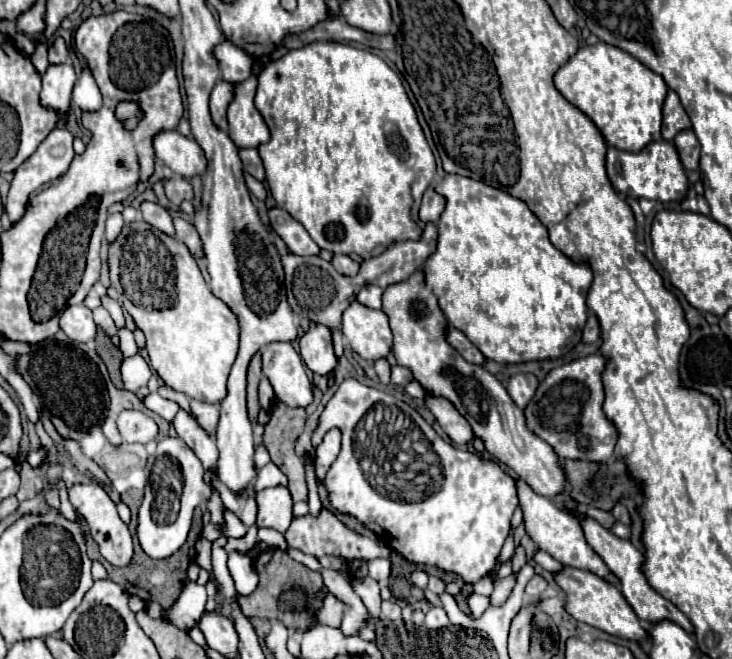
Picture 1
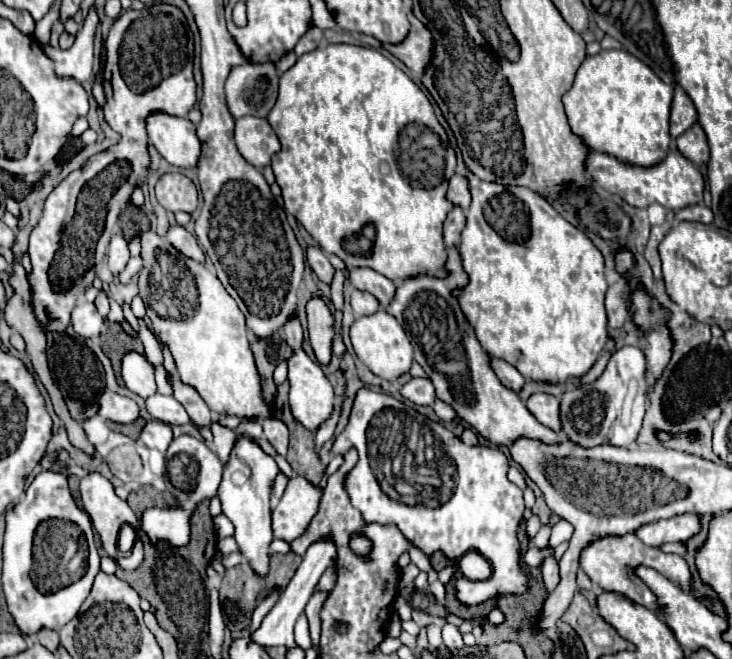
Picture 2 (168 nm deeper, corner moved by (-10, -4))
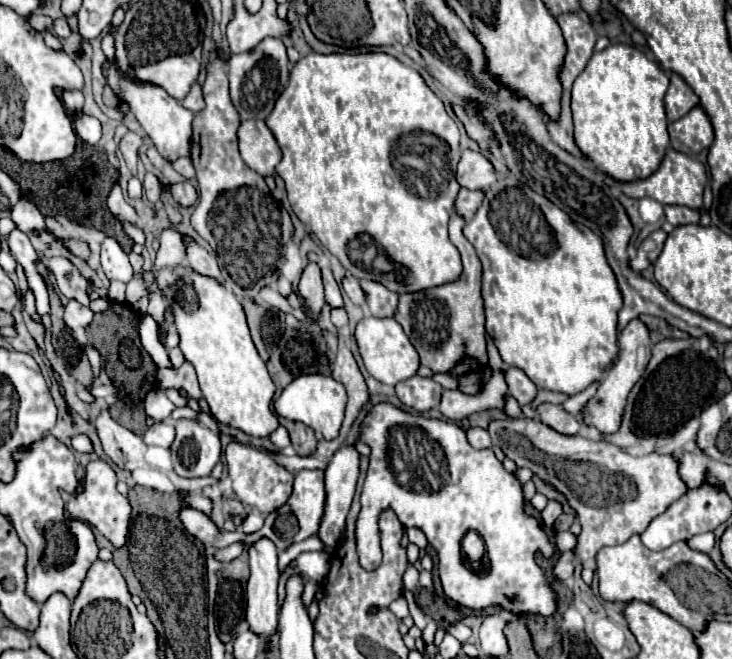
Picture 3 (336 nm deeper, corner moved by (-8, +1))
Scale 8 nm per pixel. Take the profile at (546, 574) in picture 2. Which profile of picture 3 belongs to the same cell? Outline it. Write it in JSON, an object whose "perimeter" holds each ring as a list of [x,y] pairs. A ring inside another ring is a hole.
{"perimeter":[[[566,551],[566,553],[560,553],[556,565],[554,565],[554,575],[562,581],[566,581],[568,577],[574,575],[574,553],[572,551]]]}

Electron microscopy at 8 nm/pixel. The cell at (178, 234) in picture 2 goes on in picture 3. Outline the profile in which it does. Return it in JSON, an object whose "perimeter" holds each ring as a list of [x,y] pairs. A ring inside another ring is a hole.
{"perimeter":[[[188,241],[186,245],[186,253],[188,253],[188,261],[192,265],[192,269],[200,275],[206,277],[214,277],[220,279],[220,267],[216,261],[216,255],[208,253],[204,247],[200,247],[196,241]]]}

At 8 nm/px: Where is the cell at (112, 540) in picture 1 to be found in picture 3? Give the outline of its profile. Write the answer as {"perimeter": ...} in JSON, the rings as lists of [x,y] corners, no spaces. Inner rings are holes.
{"perimeter":[[[90,461],[86,465],[86,483],[84,483],[84,491],[82,495],[76,497],[68,497],[66,501],[66,513],[72,519],[82,519],[88,521],[90,525],[94,525],[106,539],[112,541],[114,547],[124,547],[126,537],[128,537],[128,529],[130,529],[130,519],[132,519],[132,509],[126,497],[122,497],[116,491],[116,473],[114,469],[106,463],[106,461]]]}

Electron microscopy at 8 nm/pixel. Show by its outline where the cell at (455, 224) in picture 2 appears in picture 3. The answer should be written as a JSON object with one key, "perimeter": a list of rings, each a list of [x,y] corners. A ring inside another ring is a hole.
{"perimeter":[[[460,189],[458,197],[456,197],[456,211],[464,217],[464,219],[472,219],[476,215],[476,209],[480,207],[480,201],[484,199],[484,191],[470,191],[470,189]]]}

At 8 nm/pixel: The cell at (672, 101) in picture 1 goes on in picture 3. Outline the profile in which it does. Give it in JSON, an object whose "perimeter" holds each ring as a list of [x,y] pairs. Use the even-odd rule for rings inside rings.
{"perimeter":[[[678,73],[670,75],[670,87],[666,91],[666,99],[664,101],[666,101],[666,115],[668,115],[670,123],[678,121],[692,107],[698,105],[696,93],[690,89],[690,85]]]}

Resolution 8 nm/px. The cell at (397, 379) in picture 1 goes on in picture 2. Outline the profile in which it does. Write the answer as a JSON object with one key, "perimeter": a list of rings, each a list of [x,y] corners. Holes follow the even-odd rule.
{"perimeter":[[[412,378],[410,382],[406,382],[402,388],[400,388],[400,394],[414,402],[414,404],[432,404],[434,402],[434,386],[428,378]]]}

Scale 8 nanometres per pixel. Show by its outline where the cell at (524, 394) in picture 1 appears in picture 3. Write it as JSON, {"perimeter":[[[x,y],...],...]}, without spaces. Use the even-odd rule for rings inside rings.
{"perimeter":[[[544,403],[538,407],[538,415],[540,415],[542,423],[546,423],[548,427],[552,427],[554,431],[558,431],[562,435],[578,435],[580,433],[580,423],[576,421],[576,417],[566,413],[560,405]]]}

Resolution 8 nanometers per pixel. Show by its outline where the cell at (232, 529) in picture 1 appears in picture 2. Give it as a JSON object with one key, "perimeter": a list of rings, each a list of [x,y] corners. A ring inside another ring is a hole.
{"perimeter":[[[182,434],[182,436],[174,438],[166,450],[166,474],[168,474],[170,484],[180,492],[174,496],[174,506],[144,510],[138,528],[132,528],[130,524],[126,524],[120,530],[120,538],[118,538],[118,548],[122,552],[132,548],[140,530],[148,536],[148,540],[152,542],[154,548],[160,542],[168,544],[170,548],[188,546],[188,542],[190,542],[190,518],[202,500],[212,500],[214,496],[218,496],[218,486],[222,482],[222,464],[218,460],[218,456],[202,440]]]}

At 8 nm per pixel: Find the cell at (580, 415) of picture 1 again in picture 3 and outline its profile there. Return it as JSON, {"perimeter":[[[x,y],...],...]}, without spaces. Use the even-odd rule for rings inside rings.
{"perimeter":[[[632,319],[620,333],[618,339],[620,345],[620,355],[616,359],[616,363],[606,371],[604,381],[598,387],[598,393],[586,403],[586,423],[590,427],[596,427],[600,433],[614,433],[620,427],[620,419],[624,413],[624,405],[626,405],[626,397],[632,389],[632,385],[642,377],[648,361],[650,361],[650,351],[652,351],[652,341],[650,341],[650,331],[648,327],[640,321],[640,319]]]}

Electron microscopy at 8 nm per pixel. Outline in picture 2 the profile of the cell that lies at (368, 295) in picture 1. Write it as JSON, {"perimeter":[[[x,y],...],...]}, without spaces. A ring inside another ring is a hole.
{"perimeter":[[[352,290],[352,310],[358,316],[368,316],[380,310],[380,302],[378,298],[374,298],[374,294],[370,292],[360,292],[360,290]]]}

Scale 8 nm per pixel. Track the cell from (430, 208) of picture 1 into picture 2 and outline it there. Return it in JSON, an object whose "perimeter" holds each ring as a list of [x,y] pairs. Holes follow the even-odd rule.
{"perimeter":[[[452,176],[450,178],[450,186],[446,192],[446,198],[460,208],[468,208],[470,206],[470,192],[468,192],[468,180],[462,176]]]}

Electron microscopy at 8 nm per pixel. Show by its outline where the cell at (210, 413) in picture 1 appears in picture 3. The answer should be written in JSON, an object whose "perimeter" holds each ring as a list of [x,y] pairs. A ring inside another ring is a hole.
{"perimeter":[[[230,443],[226,447],[224,457],[226,457],[226,465],[228,465],[228,477],[234,481],[236,499],[242,501],[244,505],[248,505],[250,509],[256,509],[256,511],[268,515],[268,513],[274,513],[276,509],[280,509],[280,505],[284,505],[288,501],[288,497],[292,495],[294,473],[290,473],[280,463],[276,463],[272,455],[268,455],[260,449],[248,447],[248,445]]]}

